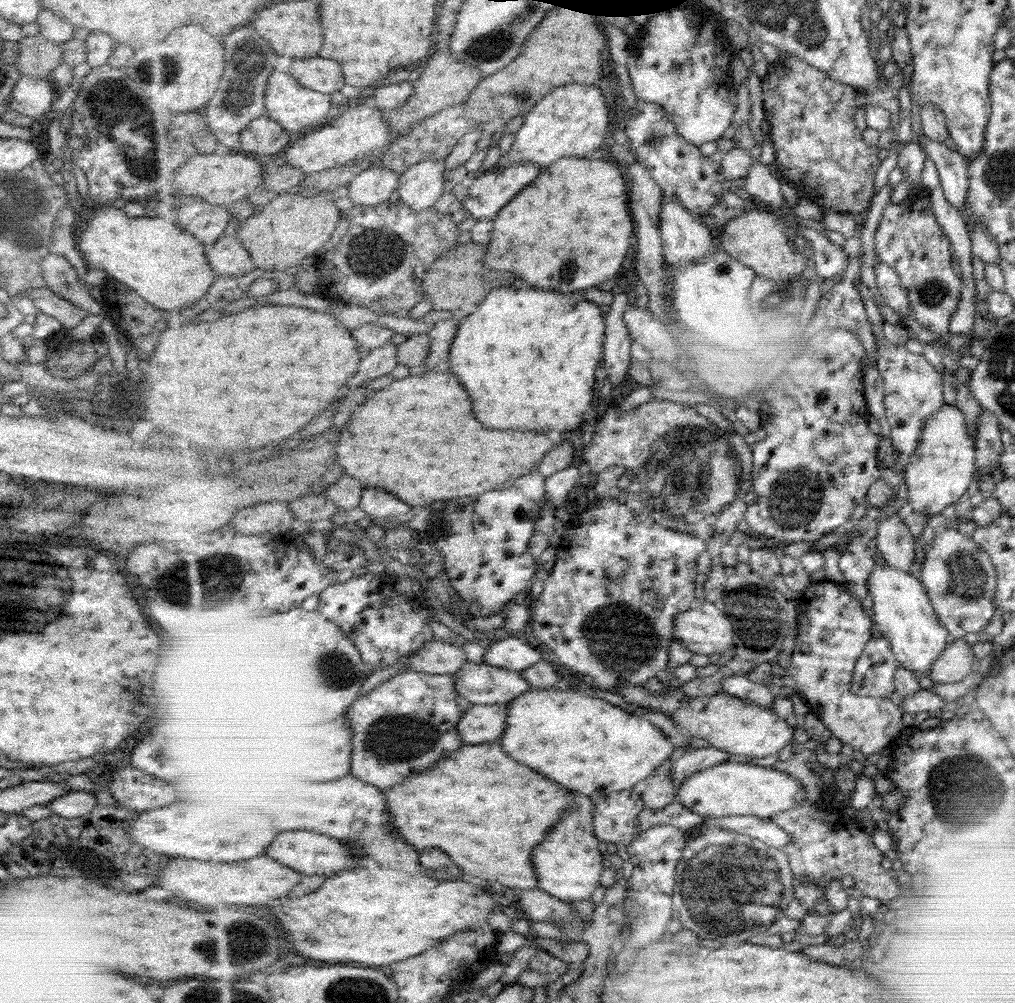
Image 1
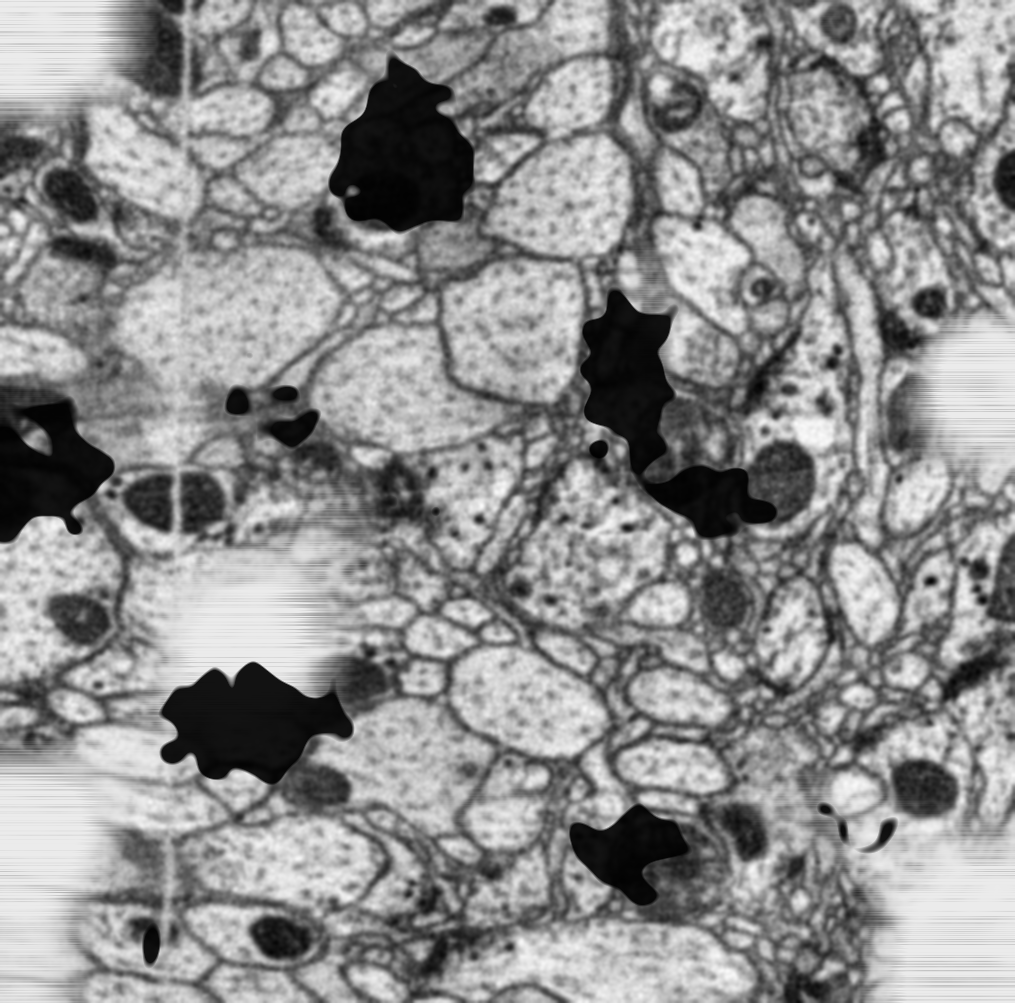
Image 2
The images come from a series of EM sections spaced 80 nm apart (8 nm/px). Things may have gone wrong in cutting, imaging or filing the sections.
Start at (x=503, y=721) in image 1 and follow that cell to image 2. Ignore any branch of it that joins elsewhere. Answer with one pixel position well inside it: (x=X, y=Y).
(x=427, y=678)

